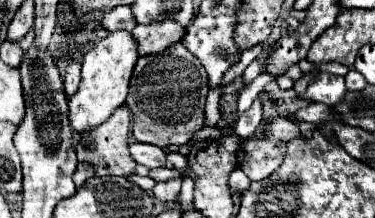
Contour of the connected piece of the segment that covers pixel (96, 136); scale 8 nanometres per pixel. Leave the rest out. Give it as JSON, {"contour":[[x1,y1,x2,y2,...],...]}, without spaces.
{"contour":[[120,106,114,110,114,114,96,126,94,130,86,130,86,134,78,134,78,144,74,148,76,158,80,164,90,164,94,168,96,176,116,174,116,176,130,176,136,170,136,162,128,152,128,134,130,134,130,110,126,106]]}

